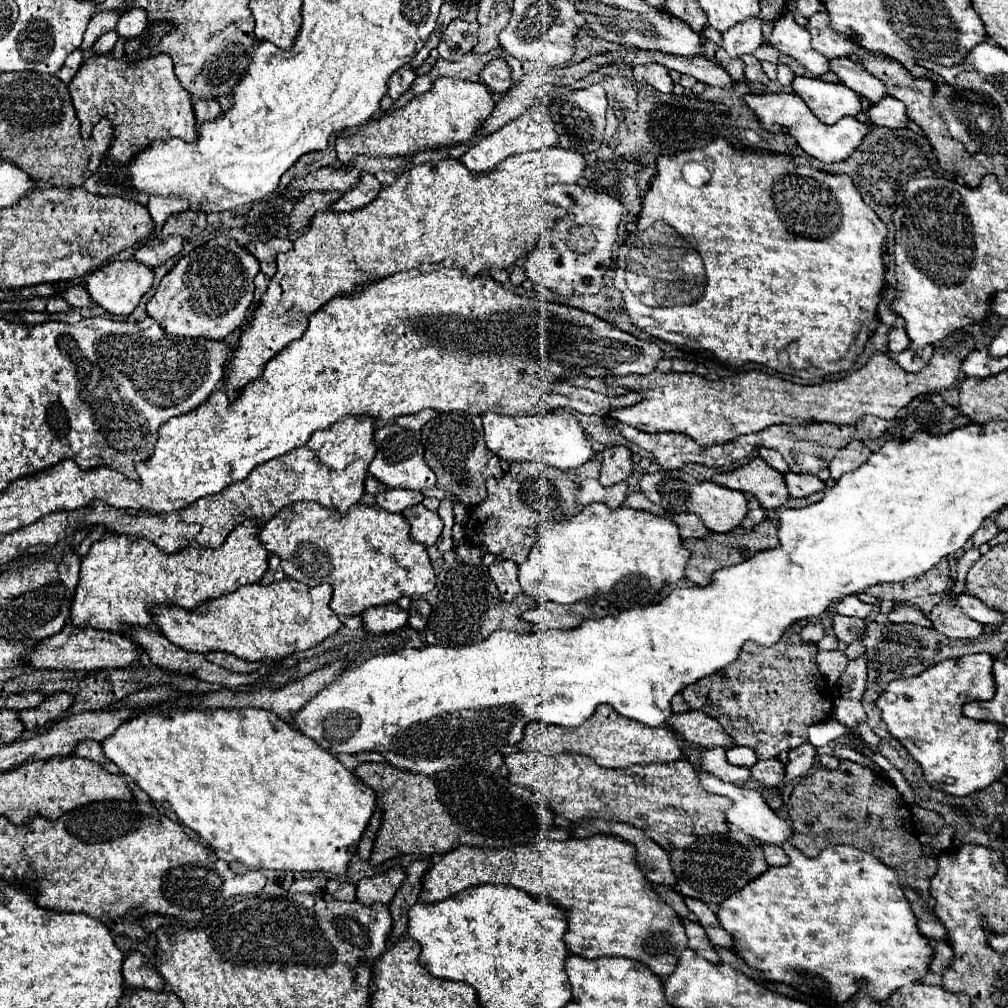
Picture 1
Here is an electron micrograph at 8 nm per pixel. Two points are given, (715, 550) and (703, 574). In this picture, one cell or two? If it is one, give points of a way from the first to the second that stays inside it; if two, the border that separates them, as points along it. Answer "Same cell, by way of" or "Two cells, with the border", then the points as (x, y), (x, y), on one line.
Same cell, by way of (714, 564)

